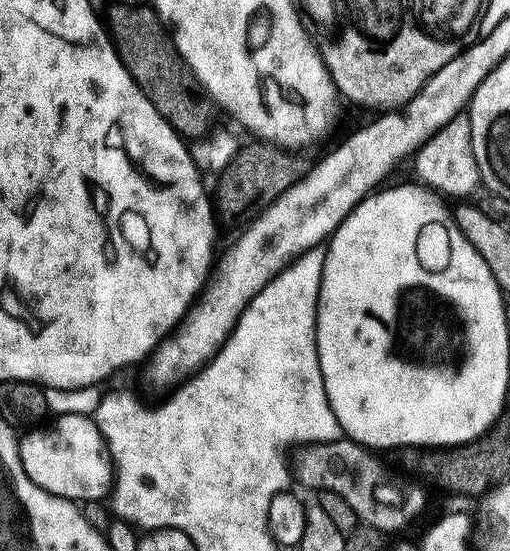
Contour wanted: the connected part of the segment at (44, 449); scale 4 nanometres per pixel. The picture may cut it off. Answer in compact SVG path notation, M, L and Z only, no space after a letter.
M61 413L56 419L53 426L29 429L25 433L28 435L19 439L20 460L26 476L38 488L59 498L70 498L77 504L92 502L103 494L105 497L112 489L114 467L95 421L87 414L69 413Z

